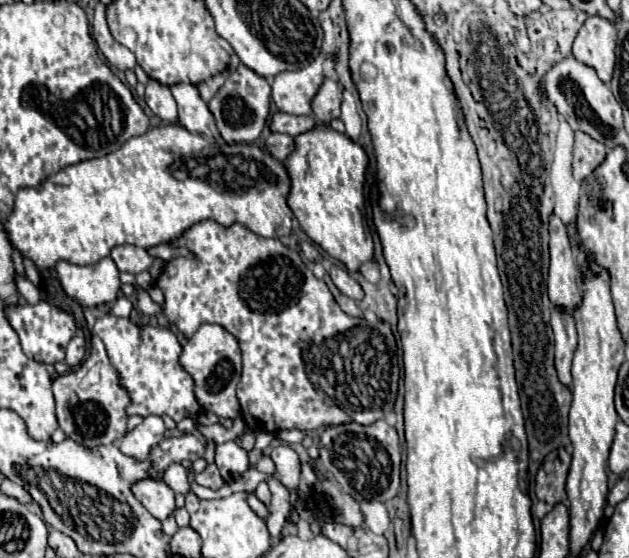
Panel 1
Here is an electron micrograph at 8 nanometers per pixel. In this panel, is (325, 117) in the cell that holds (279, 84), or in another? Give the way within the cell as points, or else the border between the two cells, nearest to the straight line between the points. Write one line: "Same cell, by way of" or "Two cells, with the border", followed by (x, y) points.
Two cells, with the border (312, 112), (311, 101), (314, 100), (315, 93), (318, 93), (319, 87), (322, 85), (324, 76)

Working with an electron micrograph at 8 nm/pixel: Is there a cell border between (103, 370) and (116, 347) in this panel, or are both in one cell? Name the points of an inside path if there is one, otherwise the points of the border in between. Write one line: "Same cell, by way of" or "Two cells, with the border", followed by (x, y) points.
Two cells, with the border (92, 334), (99, 337), (105, 344), (109, 359), (115, 366), (116, 372), (119, 372), (120, 384), (123, 384), (131, 399)

